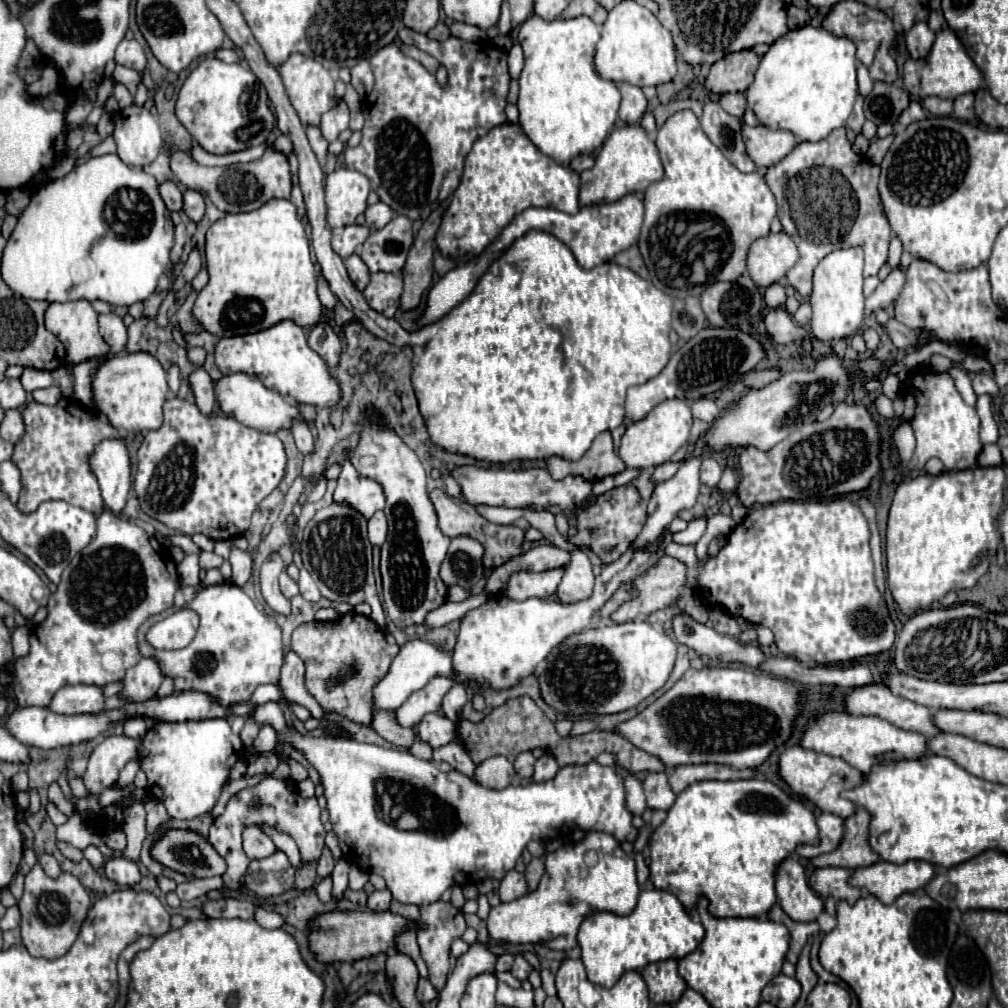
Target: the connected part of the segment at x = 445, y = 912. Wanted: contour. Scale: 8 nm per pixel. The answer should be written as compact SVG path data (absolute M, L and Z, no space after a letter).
M437 900L433 904L421 906L421 916L419 916L419 930L417 930L417 942L421 948L421 956L429 968L429 980L433 982L433 986L437 990L443 990L445 982L447 982L447 974L451 970L451 962L449 962L449 946L453 940L461 938L461 934L465 932L465 918L463 912L459 908L455 908L451 902L443 902Z

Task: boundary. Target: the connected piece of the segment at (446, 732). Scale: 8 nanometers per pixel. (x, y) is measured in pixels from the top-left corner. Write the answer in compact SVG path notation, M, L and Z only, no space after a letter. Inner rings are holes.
M431 712L431 714L423 716L423 720L417 724L417 734L431 748L439 748L453 740L455 724L447 716Z

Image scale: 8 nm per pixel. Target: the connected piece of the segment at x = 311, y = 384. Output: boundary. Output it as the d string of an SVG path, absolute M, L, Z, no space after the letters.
M283 320L273 328L255 334L221 338L215 346L215 364L223 374L253 374L265 384L265 388L289 396L301 404L329 408L339 400L339 384L331 376L331 370L325 368L321 356L309 348L305 330L293 320Z

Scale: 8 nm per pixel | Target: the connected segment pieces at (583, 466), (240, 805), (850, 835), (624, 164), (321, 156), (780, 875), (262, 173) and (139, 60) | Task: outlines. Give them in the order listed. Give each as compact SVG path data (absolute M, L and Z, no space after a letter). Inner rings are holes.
M603 432L601 436L597 436L597 440L593 442L593 446L585 452L583 458L569 462L557 456L551 456L547 460L547 472L561 480L565 476L581 476L589 482L601 480L605 476L613 476L625 470L623 460L615 454L613 450L613 440L609 432Z
M267 776L261 784L253 788L239 790L235 796L229 798L225 812L215 818L211 830L209 830L209 842L213 848L221 854L221 858L227 862L227 872L223 874L223 888L225 890L235 890L239 892L245 884L245 872L249 866L249 858L241 848L241 832L247 824L269 824L275 826L281 832L287 832L293 836L301 850L303 862L317 860L323 852L323 842L325 842L325 828L321 822L321 808L317 804L317 798L301 798L293 782L277 780Z
M855 806L855 814L845 818L845 836L841 844L829 854L811 858L811 864L815 868L837 866L847 870L871 866L879 860L879 856L869 848L867 836L869 836L869 812L861 806Z
M629 124L617 128L609 134L603 148L597 152L595 166L581 172L581 192L579 202L583 206L599 204L599 202L615 202L625 194L645 192L645 188L663 178L663 166L657 152L655 142L647 136L647 132L639 124ZM593 178L595 182L587 182Z
M305 126L305 132L307 132L307 138L309 138L309 144L319 160L321 166L325 166L327 162L327 140L321 136L319 128L317 126Z
M791 856L775 870L775 890L783 912L795 922L811 922L823 910L821 896L809 888L803 866Z
M267 148L259 160L253 160L249 164L225 166L225 168L201 166L189 154L175 150L171 152L171 172L185 188L199 190L221 212L227 212L227 214L257 210L263 202L271 198L289 198L291 194L291 170L289 170L287 156L273 148Z
M121 40L121 44L117 46L117 52L115 52L115 62L123 64L127 68L133 68L137 72L143 72L143 68L147 66L145 52L137 40Z

